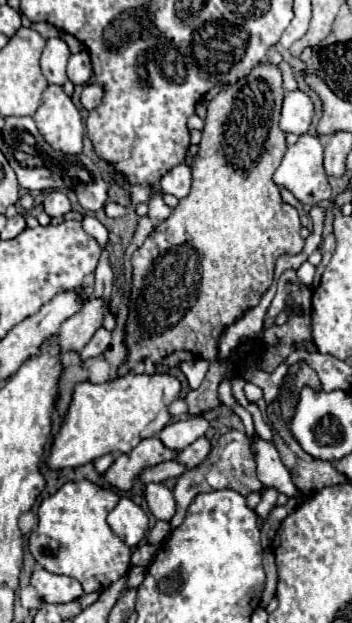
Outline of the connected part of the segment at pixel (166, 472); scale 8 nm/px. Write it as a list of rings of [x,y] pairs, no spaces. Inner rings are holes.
[[[174,459],[174,461],[164,461],[164,463],[158,463],[158,465],[146,467],[146,469],[138,475],[138,479],[140,479],[144,485],[148,485],[148,483],[162,483],[162,481],[166,481],[166,479],[180,477],[184,471],[186,471],[186,467]]]

